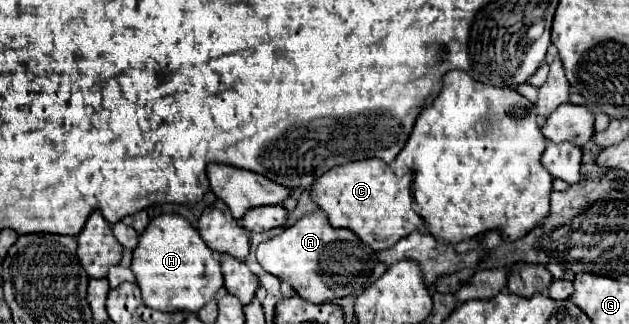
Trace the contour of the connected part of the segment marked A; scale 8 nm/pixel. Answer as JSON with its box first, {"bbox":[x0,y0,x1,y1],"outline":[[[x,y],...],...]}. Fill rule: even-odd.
{"bbox":[256,209,378,303],"outline":[[[322,209],[304,215],[292,227],[286,227],[280,235],[260,243],[256,249],[262,269],[290,283],[292,289],[310,303],[328,303],[370,285],[376,255],[378,251],[366,247],[354,231],[334,229]]]}

